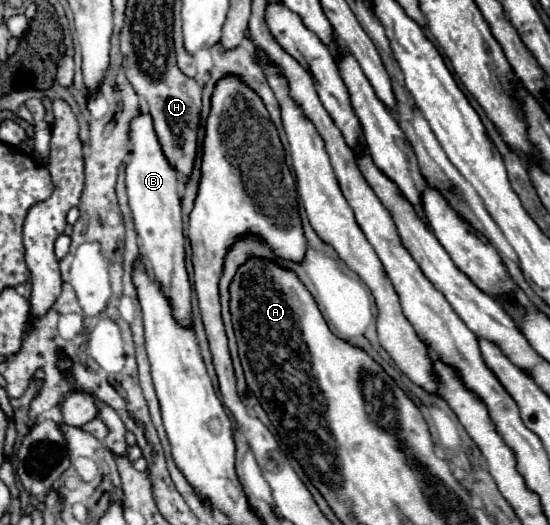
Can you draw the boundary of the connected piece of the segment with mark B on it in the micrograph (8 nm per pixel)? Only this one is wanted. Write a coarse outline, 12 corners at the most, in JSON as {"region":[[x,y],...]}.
{"region":[[152,116],[130,122],[128,200],[140,254],[190,320],[176,170]]}

